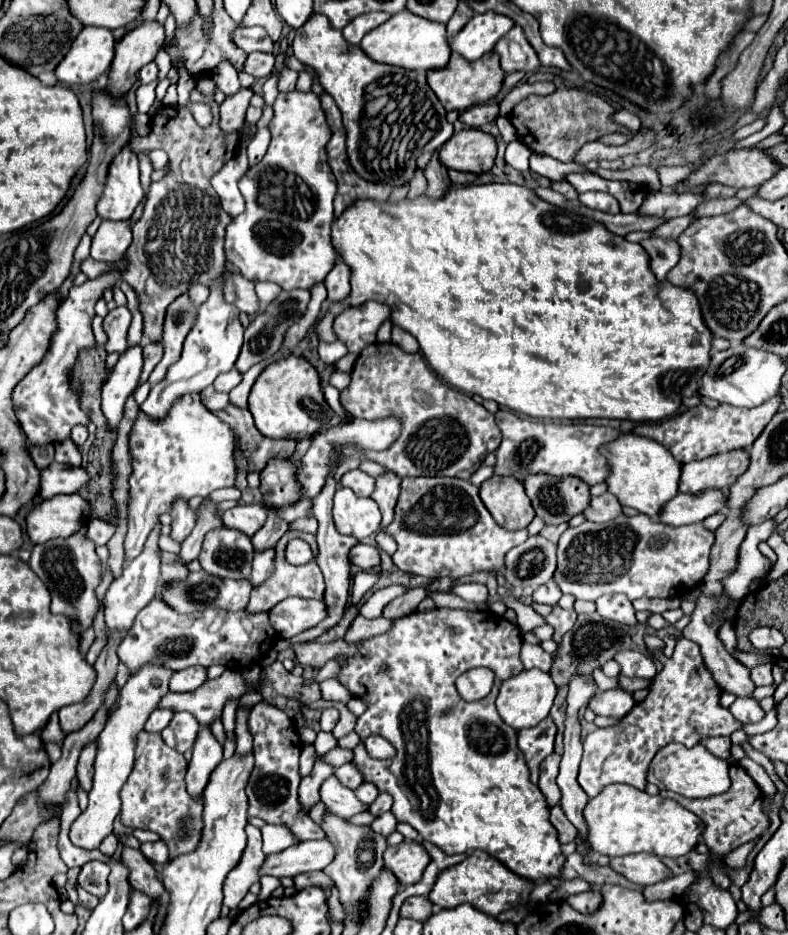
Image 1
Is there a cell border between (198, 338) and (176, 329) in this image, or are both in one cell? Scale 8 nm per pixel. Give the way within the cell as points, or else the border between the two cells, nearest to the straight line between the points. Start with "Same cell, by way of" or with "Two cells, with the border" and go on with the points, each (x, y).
Two cells, with the border (168, 369), (171, 368), (171, 365), (176, 364), (182, 355), (184, 340), (190, 333), (195, 319), (198, 317), (199, 307)

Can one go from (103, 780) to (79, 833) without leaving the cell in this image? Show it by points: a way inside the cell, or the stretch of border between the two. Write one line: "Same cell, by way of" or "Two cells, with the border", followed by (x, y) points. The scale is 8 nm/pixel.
Same cell, by way of (97, 815)

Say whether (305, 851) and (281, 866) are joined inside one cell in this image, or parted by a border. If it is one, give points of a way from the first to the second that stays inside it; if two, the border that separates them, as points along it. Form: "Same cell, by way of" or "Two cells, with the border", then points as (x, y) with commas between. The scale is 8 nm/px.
Same cell, by way of (293, 857)

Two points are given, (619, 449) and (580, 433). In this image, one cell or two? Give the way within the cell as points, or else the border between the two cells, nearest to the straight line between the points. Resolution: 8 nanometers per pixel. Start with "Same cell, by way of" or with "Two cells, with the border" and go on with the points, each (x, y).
Two cells, with the border (606, 483), (607, 477), (610, 475), (610, 463), (601, 449), (606, 444), (617, 440), (623, 433)

